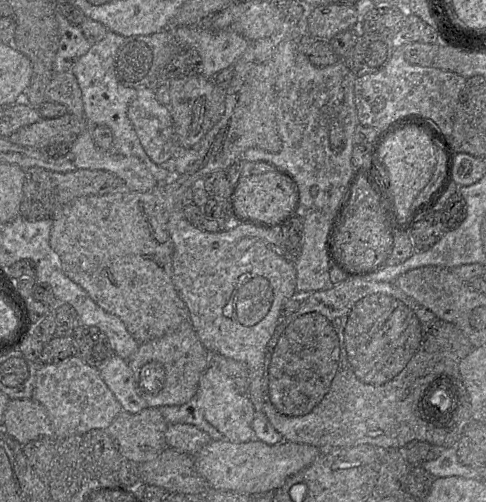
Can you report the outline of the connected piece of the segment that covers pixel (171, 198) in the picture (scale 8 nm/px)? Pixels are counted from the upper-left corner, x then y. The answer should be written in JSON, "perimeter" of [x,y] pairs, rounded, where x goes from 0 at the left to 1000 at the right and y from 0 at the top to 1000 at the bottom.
{"perimeter":[[[356,351],[352,353],[346,361],[335,363],[335,365],[325,365],[325,369],[311,376],[305,382],[298,384],[284,384],[284,382],[259,382],[259,384],[237,384],[237,386],[222,386],[222,388],[212,388],[212,390],[191,390],[191,392],[165,392],[158,394],[154,398],[148,398],[146,402],[138,404],[134,410],[130,410],[123,418],[119,418],[115,422],[113,428],[107,430],[107,452],[105,452],[105,462],[103,462],[103,476],[101,476],[101,484],[103,490],[107,494],[107,498],[115,504],[115,508],[119,510],[128,536],[132,540],[132,544],[136,546],[136,550],[140,554],[144,554],[152,564],[160,566],[163,570],[167,570],[185,590],[185,594],[202,608],[206,610],[212,618],[216,618],[218,622],[241,629],[259,649],[261,659],[267,663],[267,667],[286,683],[298,683],[323,673],[329,673],[333,669],[337,669],[340,665],[364,655],[366,651],[374,649],[377,645],[381,645],[387,639],[387,620],[379,608],[379,604],[372,600],[372,596],[368,594],[366,586],[362,584],[362,578],[358,574],[356,568],[356,556],[354,556],[354,526],[356,526],[356,506],[358,506],[358,488],[356,482],[350,474],[348,462],[346,462],[346,442],[350,438],[350,430],[352,426],[360,420],[360,418],[368,418],[368,416],[377,416],[379,414],[379,382],[383,382],[389,376],[397,376],[399,375],[389,375],[389,359],[383,353],[377,351]]]}

